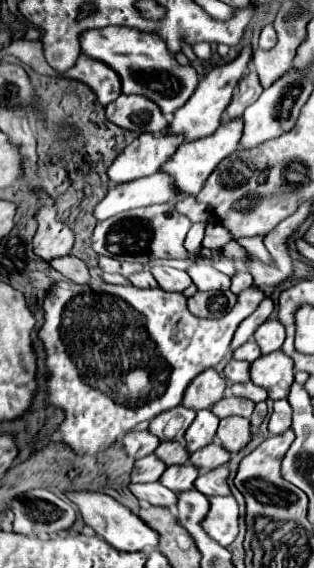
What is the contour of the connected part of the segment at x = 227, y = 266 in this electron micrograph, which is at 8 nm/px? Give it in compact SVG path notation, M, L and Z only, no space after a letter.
M213 249L213 251L215 251L213 267L215 267L215 269L219 269L221 273L225 273L225 275L233 277L233 275L235 275L235 271L237 271L237 263L235 263L233 259L229 259L229 257L223 257L223 255L221 255L221 251L223 251L223 249Z

